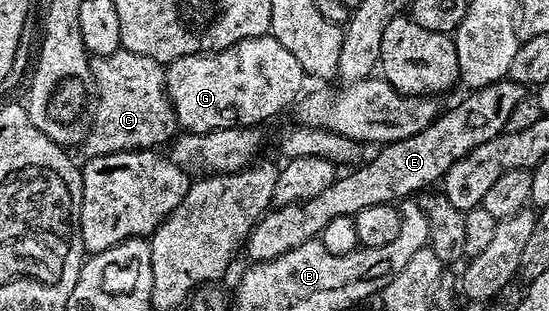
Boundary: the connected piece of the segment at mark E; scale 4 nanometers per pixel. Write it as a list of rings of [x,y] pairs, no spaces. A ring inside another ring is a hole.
[[[509,79],[467,92],[467,97],[459,105],[452,106],[447,113],[445,110],[431,125],[424,127],[424,131],[408,139],[383,144],[379,148],[382,150],[371,161],[363,160],[357,167],[343,172],[346,173],[343,177],[342,174],[335,176],[332,184],[318,195],[298,204],[271,208],[259,217],[246,238],[244,253],[250,256],[251,262],[276,259],[284,255],[284,251],[300,247],[300,243],[315,240],[332,219],[340,216],[353,218],[354,214],[364,211],[364,207],[398,203],[422,193],[441,182],[454,161],[503,132],[522,101],[522,93],[523,86]]]

